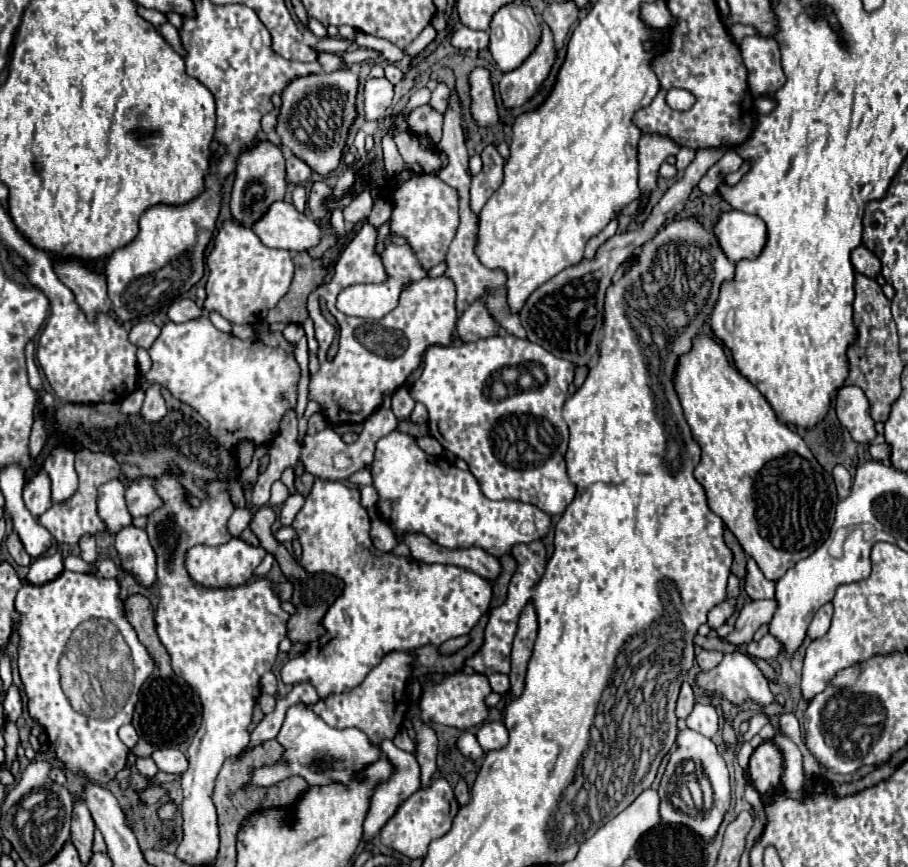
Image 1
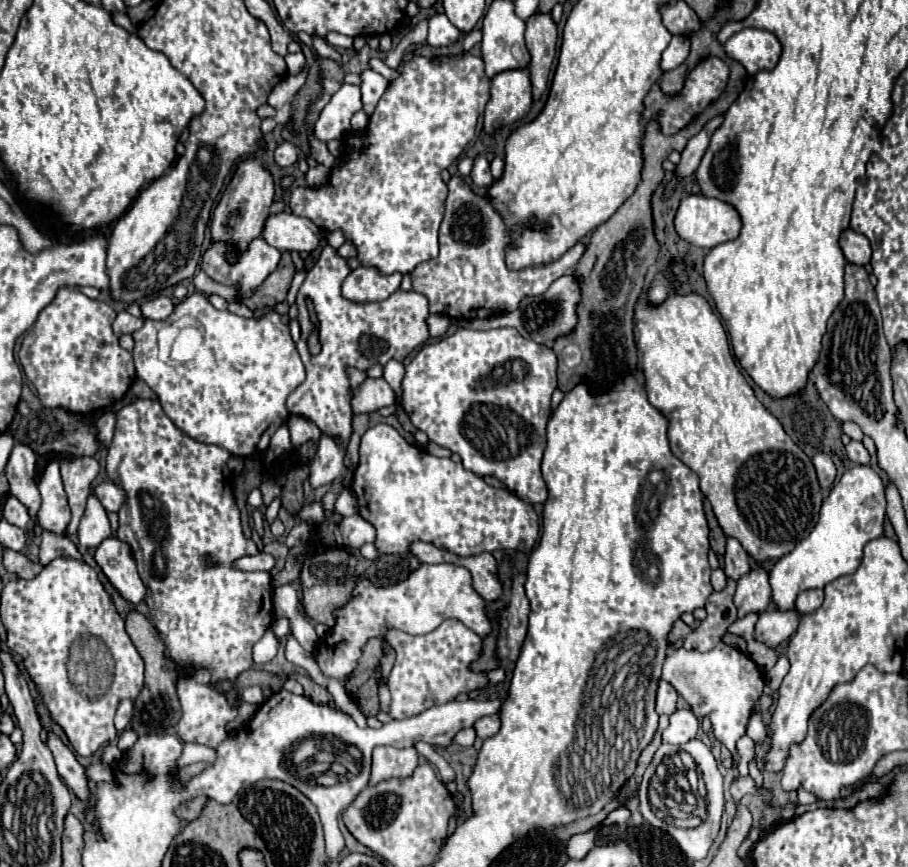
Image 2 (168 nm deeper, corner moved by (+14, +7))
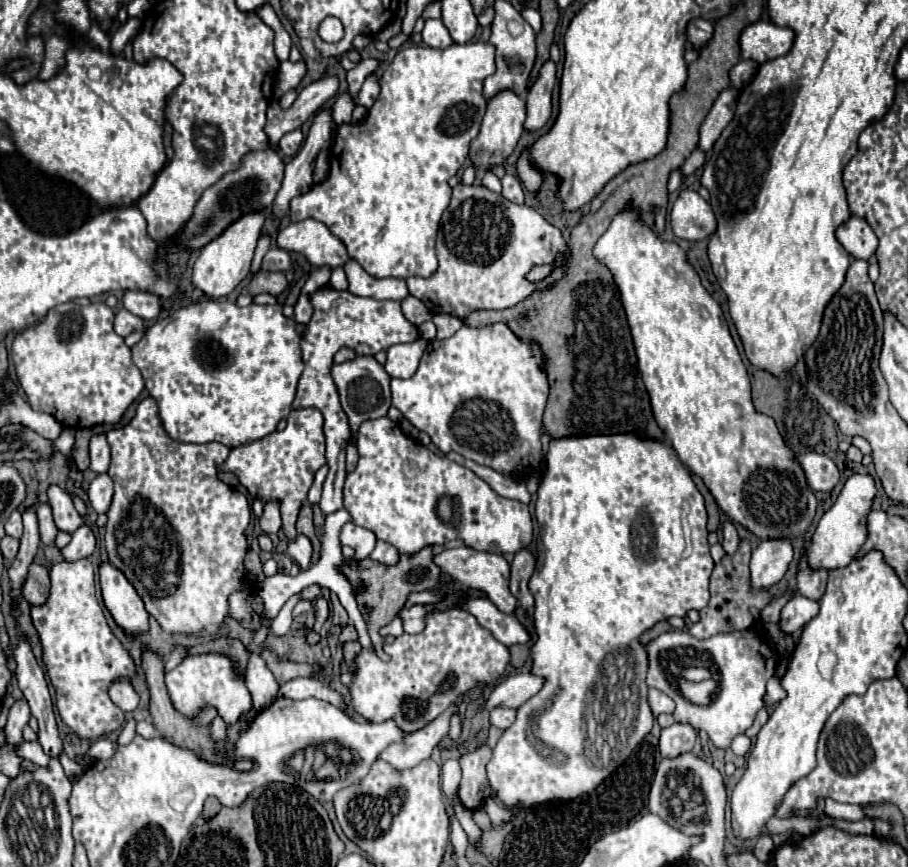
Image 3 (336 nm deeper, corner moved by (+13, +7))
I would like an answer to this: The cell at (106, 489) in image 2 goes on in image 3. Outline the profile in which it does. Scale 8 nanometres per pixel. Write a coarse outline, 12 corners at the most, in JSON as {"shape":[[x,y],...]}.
{"shape":[[99,474],[89,484],[89,504],[107,512],[113,500],[113,480]]}

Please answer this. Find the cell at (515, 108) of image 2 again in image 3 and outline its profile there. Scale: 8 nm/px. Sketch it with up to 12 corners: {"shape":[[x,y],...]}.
{"shape":[[501,90],[487,102],[469,158],[489,170],[515,150],[525,100]]}

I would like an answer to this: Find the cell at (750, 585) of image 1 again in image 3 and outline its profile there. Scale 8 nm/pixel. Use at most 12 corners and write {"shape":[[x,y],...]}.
{"shape":[[729,520],[723,522],[721,546],[729,556],[739,548],[739,534]]}

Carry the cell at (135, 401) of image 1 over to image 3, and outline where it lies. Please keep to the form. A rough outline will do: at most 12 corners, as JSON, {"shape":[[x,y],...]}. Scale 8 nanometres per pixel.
{"shape":[[93,434],[91,464],[97,474],[107,472],[111,448],[105,434]]}

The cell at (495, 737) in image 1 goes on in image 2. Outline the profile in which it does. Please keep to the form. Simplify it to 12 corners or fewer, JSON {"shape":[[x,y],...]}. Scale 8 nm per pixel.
{"shape":[[498,714],[484,716],[474,724],[478,738],[486,740],[500,730]]}

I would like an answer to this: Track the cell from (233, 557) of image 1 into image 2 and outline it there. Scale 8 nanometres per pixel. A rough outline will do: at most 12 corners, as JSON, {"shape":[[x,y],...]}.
{"shape":[[266,552],[234,562],[240,570],[270,572],[274,558]]}

